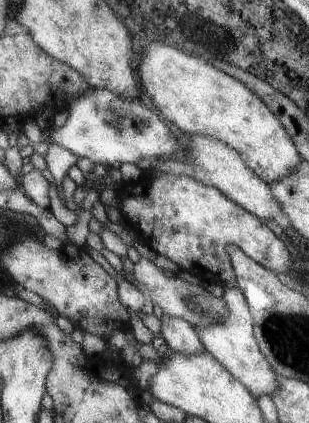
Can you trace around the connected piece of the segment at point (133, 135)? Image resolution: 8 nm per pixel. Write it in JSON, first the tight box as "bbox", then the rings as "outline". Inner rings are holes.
{"bbox":[48,88,177,165],"outline":[[[92,88],[84,96],[79,96],[66,108],[69,115],[66,123],[61,127],[50,124],[48,131],[49,145],[55,144],[69,150],[77,157],[87,157],[93,163],[112,165],[115,163],[134,163],[139,159],[149,157],[151,160],[163,159],[163,155],[173,155],[177,151],[177,139],[171,137],[169,127],[157,117],[157,113],[149,111],[149,103],[137,100],[124,100],[111,90]]]}

